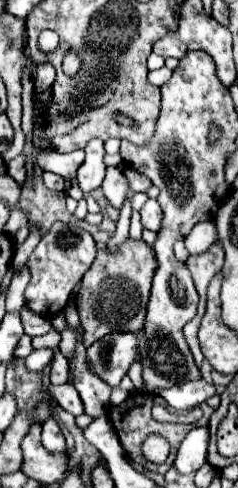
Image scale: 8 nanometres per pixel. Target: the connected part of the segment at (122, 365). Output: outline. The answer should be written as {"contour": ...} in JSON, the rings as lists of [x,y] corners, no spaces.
{"contour":[[[114,332],[88,348],[90,368],[110,386],[118,386],[134,362],[138,344],[132,332]]]}

